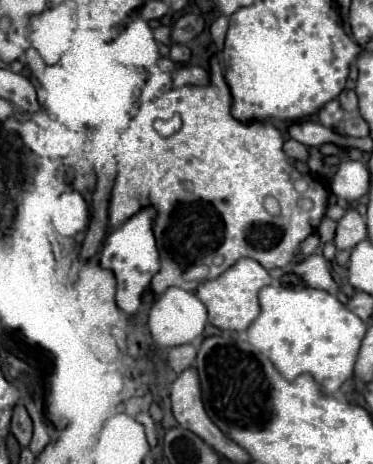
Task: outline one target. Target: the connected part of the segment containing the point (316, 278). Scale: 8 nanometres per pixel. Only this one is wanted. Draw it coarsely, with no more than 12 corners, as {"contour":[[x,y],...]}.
{"contour":[[305,258],[293,270],[311,288],[329,292],[337,284],[327,260]]}

